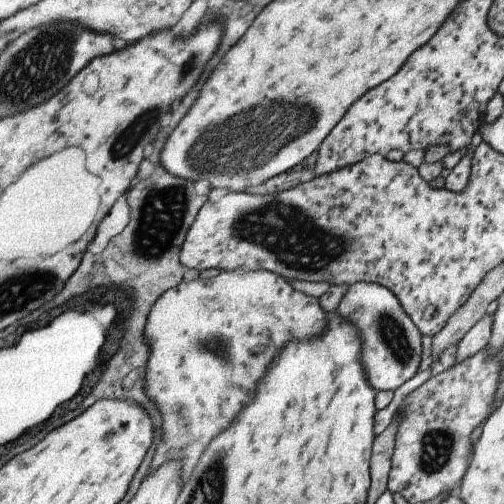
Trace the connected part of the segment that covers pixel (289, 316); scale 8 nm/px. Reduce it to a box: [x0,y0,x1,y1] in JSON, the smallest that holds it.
[144,269,329,486]

